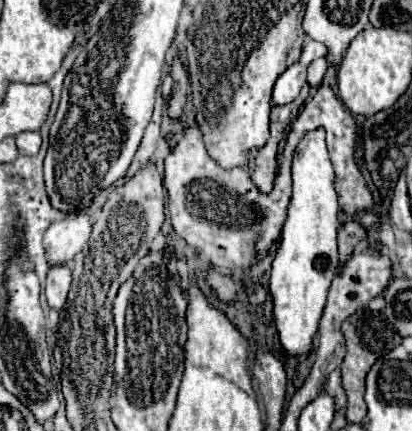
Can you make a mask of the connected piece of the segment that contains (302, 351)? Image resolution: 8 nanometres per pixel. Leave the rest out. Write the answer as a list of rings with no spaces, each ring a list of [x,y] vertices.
[[[318,127],[308,131],[296,145],[292,155],[292,197],[286,211],[286,223],[282,227],[280,243],[276,257],[272,261],[272,279],[270,279],[270,293],[274,301],[274,321],[280,335],[282,347],[292,355],[308,355],[312,351],[312,339],[318,333],[318,321],[322,317],[326,295],[330,283],[338,271],[338,249],[336,249],[336,229],[338,229],[338,197],[334,191],[334,167],[328,157],[324,129]]]

